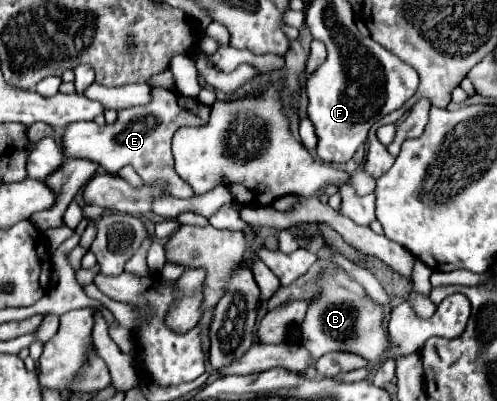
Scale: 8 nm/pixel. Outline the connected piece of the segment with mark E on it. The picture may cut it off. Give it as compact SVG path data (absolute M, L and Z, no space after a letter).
M152 88L152 100L146 106L132 106L118 110L118 118L114 124L98 126L96 122L78 122L70 124L64 132L64 154L66 156L82 156L94 160L106 172L116 174L122 166L130 164L144 182L162 178L166 180L166 190L174 198L192 198L194 190L174 172L174 158L170 150L170 142L178 126L186 124L206 124L210 106L202 104L196 98L186 98L178 92Z

